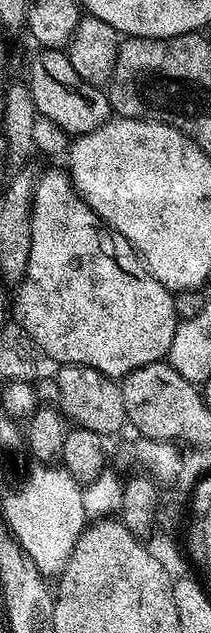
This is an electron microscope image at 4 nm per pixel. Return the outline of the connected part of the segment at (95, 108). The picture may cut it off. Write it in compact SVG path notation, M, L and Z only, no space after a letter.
M39 48L36 53L31 60L29 87L38 115L57 122L57 126L61 126L61 130L65 130L72 138L89 134L112 119L111 101L106 91L98 84L85 82L85 78L81 78L81 74L77 74L77 70L73 70L73 62L69 62L66 51L58 48Z

